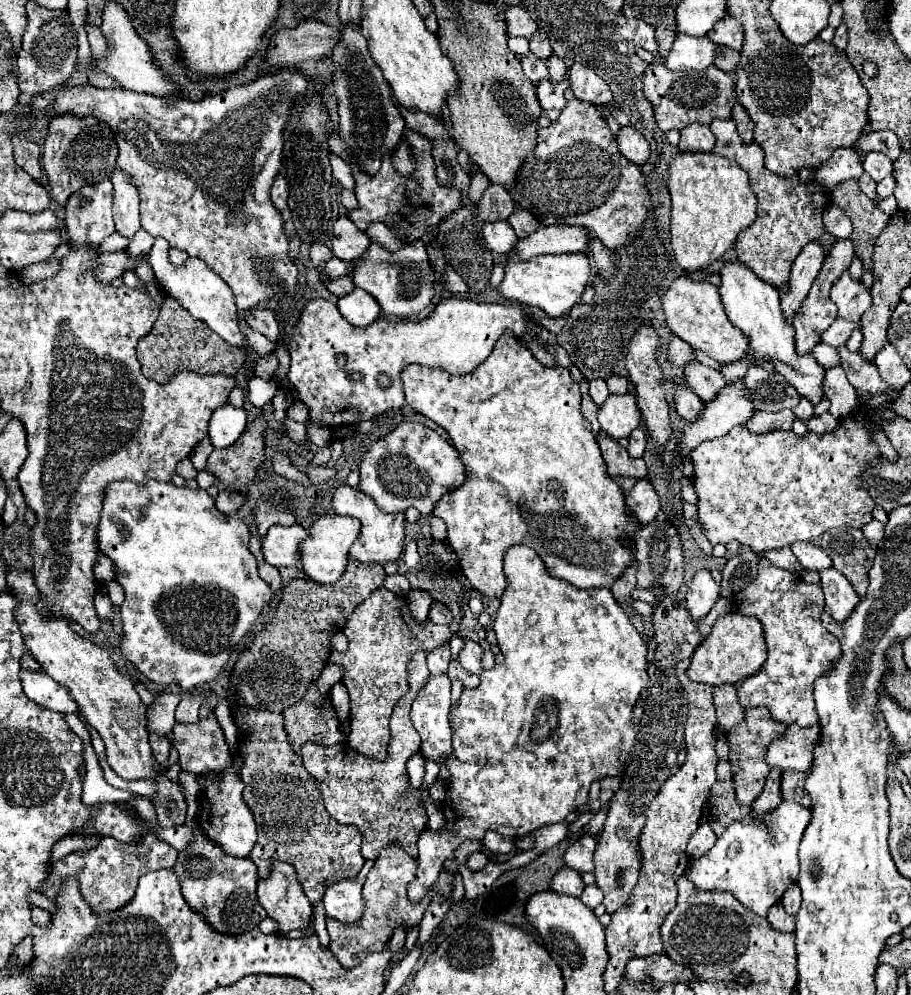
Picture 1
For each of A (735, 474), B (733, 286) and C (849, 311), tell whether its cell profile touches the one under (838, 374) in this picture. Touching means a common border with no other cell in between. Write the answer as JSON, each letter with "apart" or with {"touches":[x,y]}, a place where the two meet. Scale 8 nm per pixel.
{"A":{"touches":[850,413]},"B":{"touches":[822,384]},"C":"apart"}

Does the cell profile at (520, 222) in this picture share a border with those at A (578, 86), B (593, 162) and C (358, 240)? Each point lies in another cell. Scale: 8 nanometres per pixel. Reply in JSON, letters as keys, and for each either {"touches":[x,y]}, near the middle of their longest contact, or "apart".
{"A":"apart","B":{"touches":[530,213]},"C":"apart"}

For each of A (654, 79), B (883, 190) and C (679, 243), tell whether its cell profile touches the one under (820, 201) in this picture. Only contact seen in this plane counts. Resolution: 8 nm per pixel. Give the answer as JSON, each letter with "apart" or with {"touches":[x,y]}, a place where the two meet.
{"A":{"touches":[718,118]},"B":"apart","C":{"touches":[748,185]}}

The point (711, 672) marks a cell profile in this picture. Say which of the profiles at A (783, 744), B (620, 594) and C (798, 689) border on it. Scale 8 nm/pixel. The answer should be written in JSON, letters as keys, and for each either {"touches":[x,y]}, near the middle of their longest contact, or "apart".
{"A":"apart","B":"apart","C":{"touches":[764,639]}}

